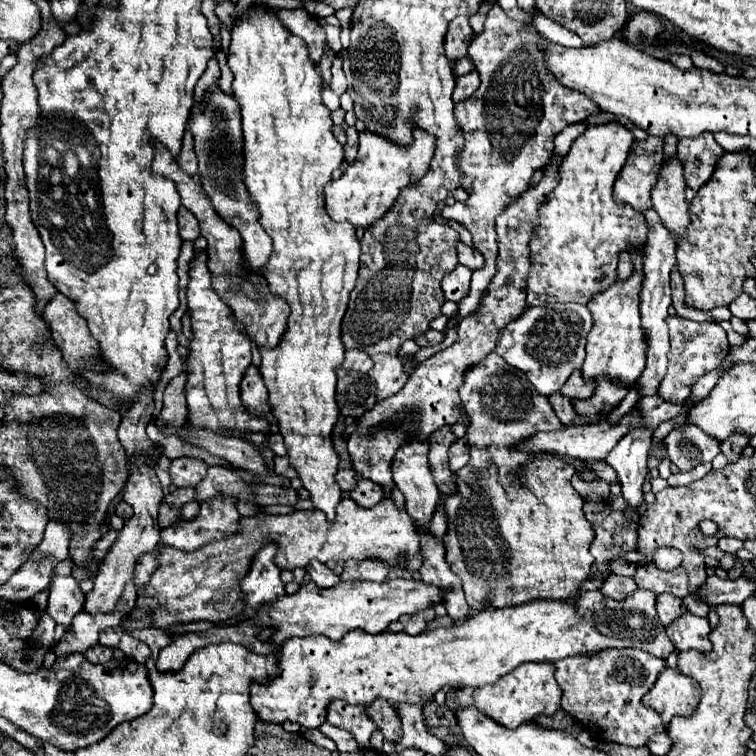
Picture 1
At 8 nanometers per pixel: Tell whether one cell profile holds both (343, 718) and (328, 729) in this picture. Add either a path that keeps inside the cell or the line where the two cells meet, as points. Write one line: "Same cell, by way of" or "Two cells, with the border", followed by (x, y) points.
Two cells, with the border (327, 721), (332, 726), (337, 726), (350, 732), (358, 743), (359, 749)

